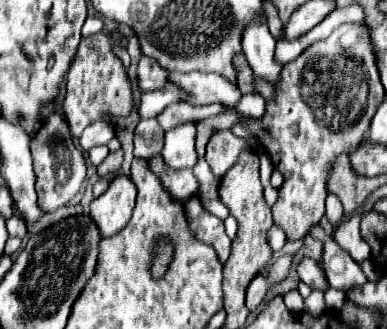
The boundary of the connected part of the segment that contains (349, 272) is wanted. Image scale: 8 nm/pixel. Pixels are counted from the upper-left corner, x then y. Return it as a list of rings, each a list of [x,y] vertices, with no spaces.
[[[315,226],[311,230],[311,234],[315,238],[321,238],[325,244],[325,252],[323,252],[325,266],[323,268],[325,268],[325,276],[327,276],[327,282],[331,288],[347,292],[347,290],[367,282],[365,274],[361,272],[361,266],[347,252],[343,252],[329,234],[325,234],[319,226]]]

